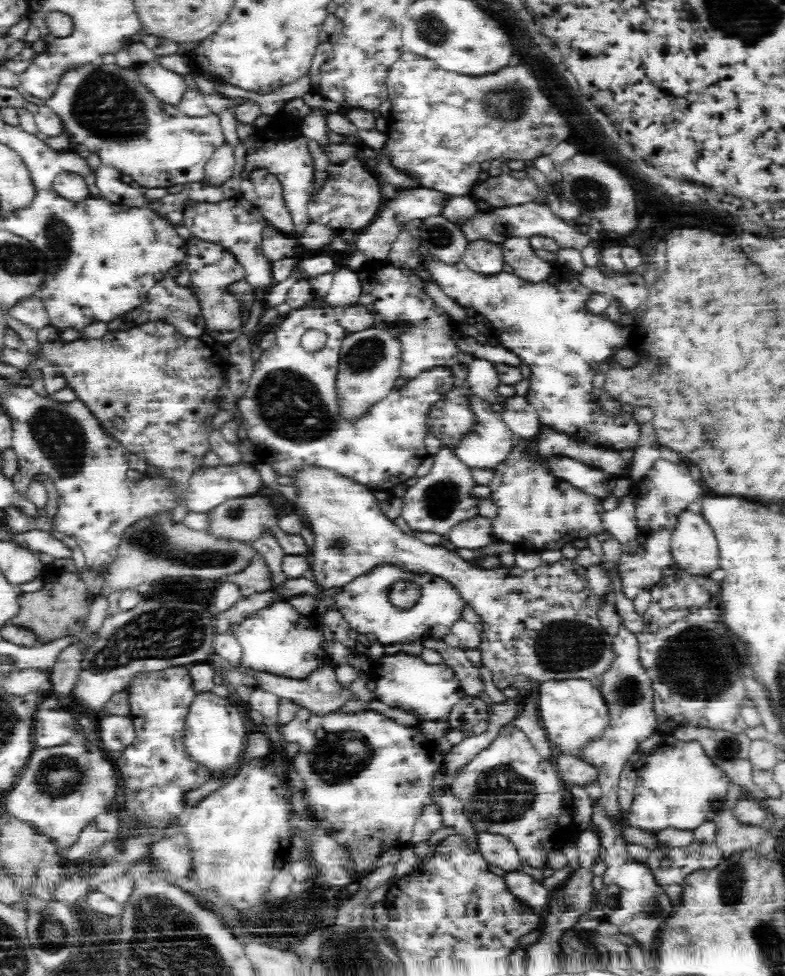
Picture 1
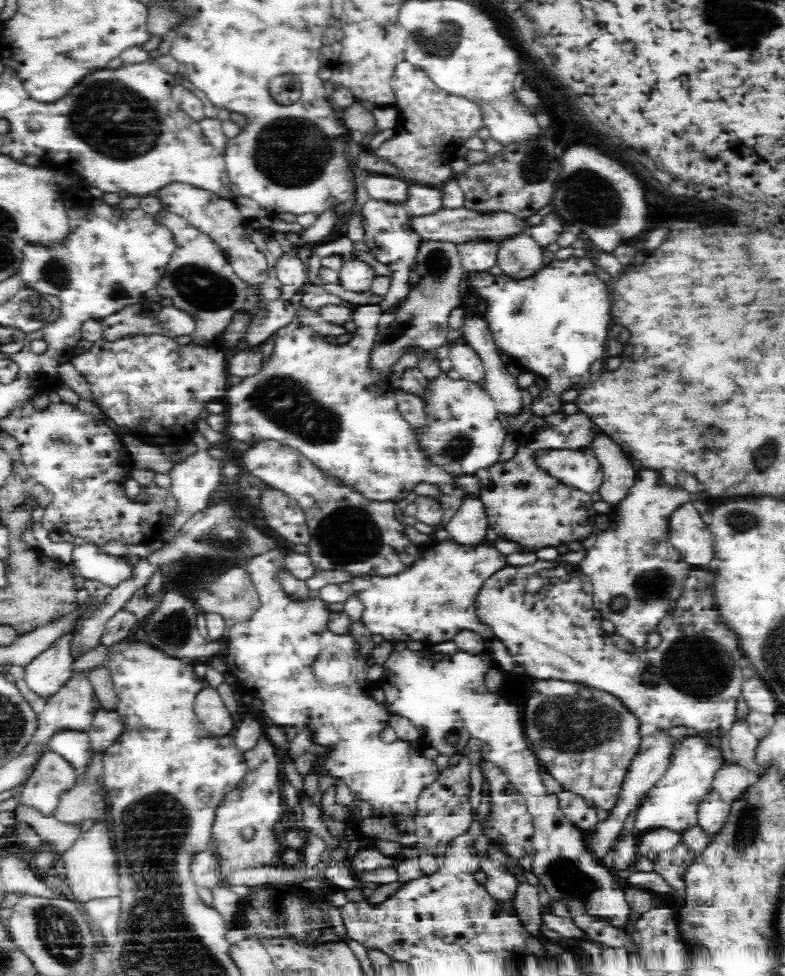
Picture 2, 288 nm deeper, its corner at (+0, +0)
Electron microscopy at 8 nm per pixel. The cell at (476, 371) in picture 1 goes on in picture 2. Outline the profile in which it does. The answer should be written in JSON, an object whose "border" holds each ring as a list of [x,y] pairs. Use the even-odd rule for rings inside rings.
{"border":[[[452,342],[448,358],[452,360],[452,366],[454,370],[458,370],[462,380],[478,384],[482,378],[486,378],[486,368],[482,358],[466,342]]]}

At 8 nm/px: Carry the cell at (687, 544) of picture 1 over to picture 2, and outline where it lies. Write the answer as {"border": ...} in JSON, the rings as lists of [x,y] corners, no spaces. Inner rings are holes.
{"border":[[[692,504],[680,506],[670,514],[670,542],[690,566],[714,564],[714,534]]]}

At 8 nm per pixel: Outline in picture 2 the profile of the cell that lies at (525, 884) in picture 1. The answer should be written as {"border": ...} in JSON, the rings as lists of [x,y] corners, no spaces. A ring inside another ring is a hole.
{"border":[[[482,858],[482,872],[486,872],[486,890],[492,898],[496,898],[498,902],[512,902],[516,892],[518,892],[518,880],[512,876],[514,870],[508,868],[502,860],[494,860],[494,858]]]}

